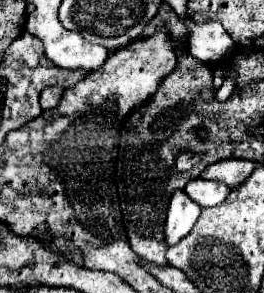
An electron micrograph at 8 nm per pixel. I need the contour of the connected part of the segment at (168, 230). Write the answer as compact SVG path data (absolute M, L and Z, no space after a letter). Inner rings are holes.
M184 191L174 193L172 199L170 199L166 225L164 225L164 241L166 241L166 245L172 247L182 237L186 237L190 233L190 229L194 227L198 215L200 215L200 207Z

